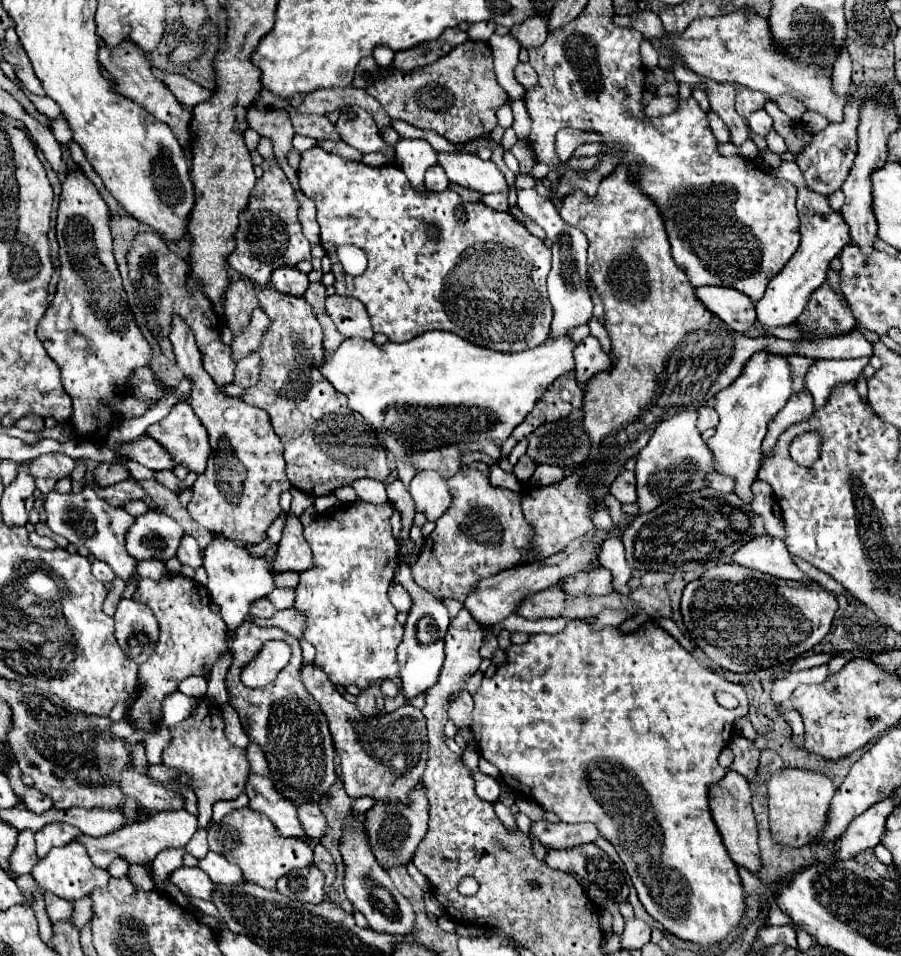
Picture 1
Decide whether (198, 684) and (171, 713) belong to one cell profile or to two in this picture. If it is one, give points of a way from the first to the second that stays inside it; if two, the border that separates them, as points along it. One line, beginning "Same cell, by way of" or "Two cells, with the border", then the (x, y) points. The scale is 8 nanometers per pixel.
Two cells, with the border (179, 690), (184, 695), (187, 695), (188, 699), (201, 699)

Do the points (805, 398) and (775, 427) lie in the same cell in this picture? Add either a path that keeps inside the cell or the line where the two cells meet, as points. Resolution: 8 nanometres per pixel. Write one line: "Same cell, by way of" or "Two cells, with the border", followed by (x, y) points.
Same cell, by way of (789, 412)

